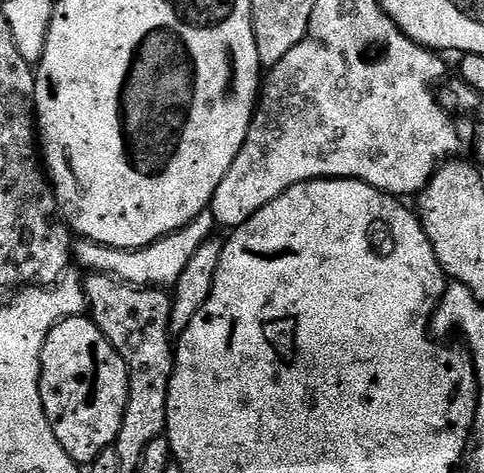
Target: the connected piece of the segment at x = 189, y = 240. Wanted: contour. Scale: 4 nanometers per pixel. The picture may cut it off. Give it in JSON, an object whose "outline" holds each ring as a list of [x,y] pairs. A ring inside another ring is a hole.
{"outline":[[[206,210],[177,232],[158,238],[158,242],[145,248],[111,248],[93,240],[77,239],[72,245],[72,258],[75,267],[85,268],[85,273],[88,274],[114,276],[117,280],[132,285],[133,288],[171,290],[175,288],[178,278],[182,278],[182,270],[186,270],[190,257],[198,251],[198,246],[213,239],[215,232],[212,231],[217,231],[217,228],[214,214]]]}

